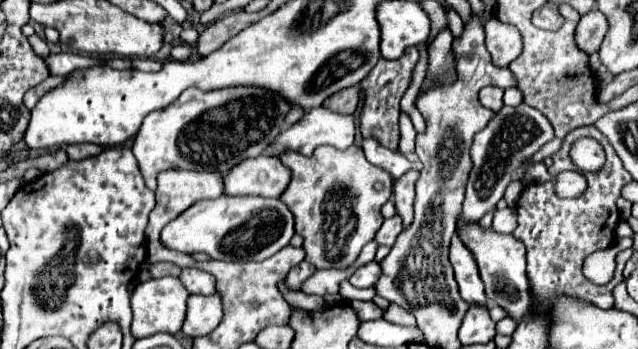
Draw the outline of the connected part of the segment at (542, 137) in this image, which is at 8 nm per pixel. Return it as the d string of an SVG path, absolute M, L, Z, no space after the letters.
M527 104L513 106L513 108L503 106L489 120L489 124L479 134L475 134L475 140L471 146L473 168L471 168L469 182L467 182L461 222L477 222L487 212L493 212L497 202L503 198L507 186L511 184L513 172L523 164L523 160L531 158L551 138L553 138L553 128L539 110Z

